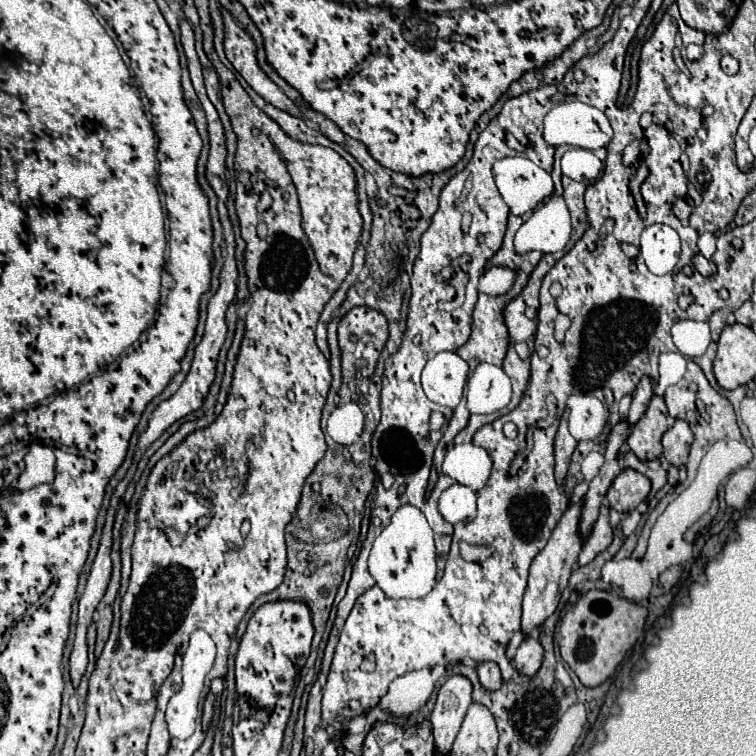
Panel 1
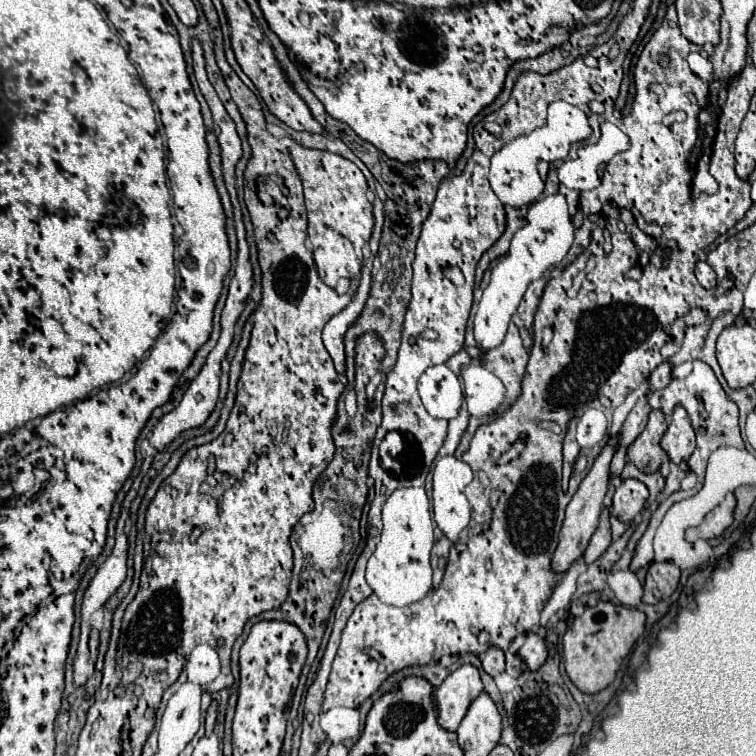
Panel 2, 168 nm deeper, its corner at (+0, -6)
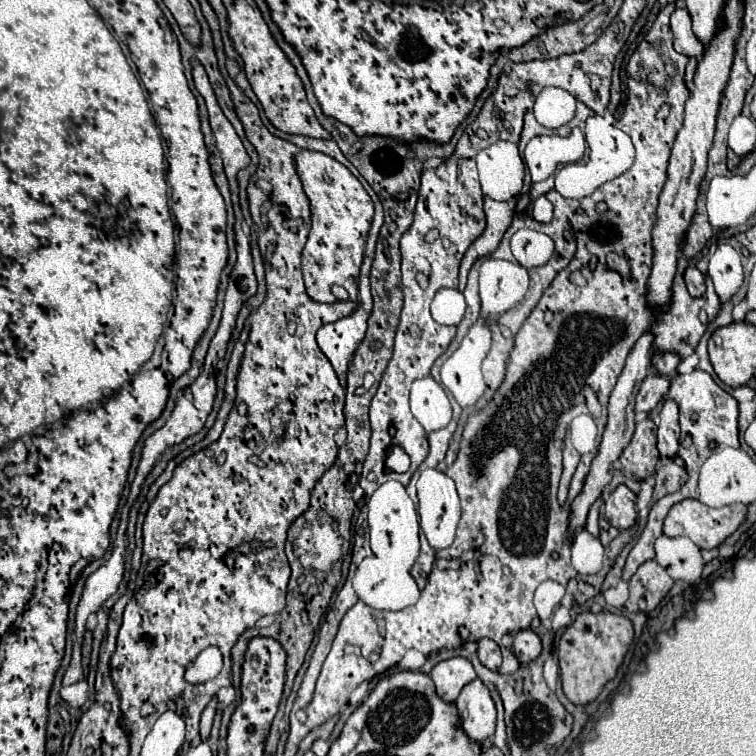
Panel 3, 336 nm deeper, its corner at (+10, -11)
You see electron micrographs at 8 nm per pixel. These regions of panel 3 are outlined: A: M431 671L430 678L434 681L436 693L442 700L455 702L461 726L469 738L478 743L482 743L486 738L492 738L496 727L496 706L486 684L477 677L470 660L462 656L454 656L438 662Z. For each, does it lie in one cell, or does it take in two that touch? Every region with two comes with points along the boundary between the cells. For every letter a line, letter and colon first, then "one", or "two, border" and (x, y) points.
A: two, border (477, 677), (472, 679), (458, 693), (455, 701)

